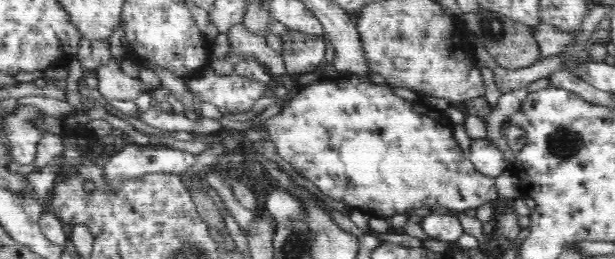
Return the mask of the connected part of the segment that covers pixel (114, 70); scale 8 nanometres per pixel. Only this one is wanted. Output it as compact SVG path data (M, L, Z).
M114 58L107 64L93 68L98 78L98 91L106 100L134 101L146 91L146 86L139 78L124 74Z

